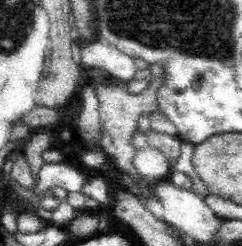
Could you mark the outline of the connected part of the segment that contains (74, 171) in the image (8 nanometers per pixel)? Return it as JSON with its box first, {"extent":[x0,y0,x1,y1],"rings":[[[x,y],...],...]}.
{"extent":[32,162,90,196],"rings":[[[67,162],[47,163],[38,172],[38,183],[32,188],[33,193],[38,196],[47,193],[51,186],[61,186],[67,192],[82,192],[83,185],[90,176],[83,168],[73,167]]]}

